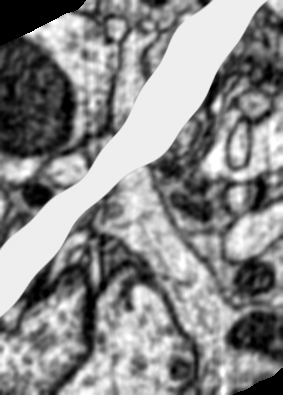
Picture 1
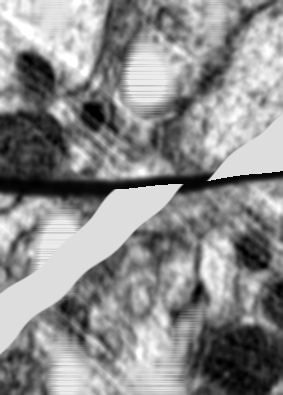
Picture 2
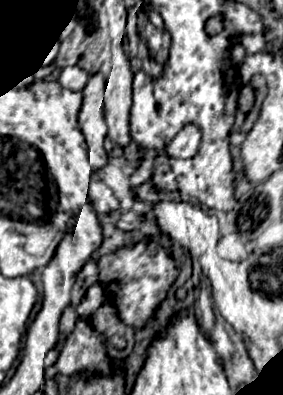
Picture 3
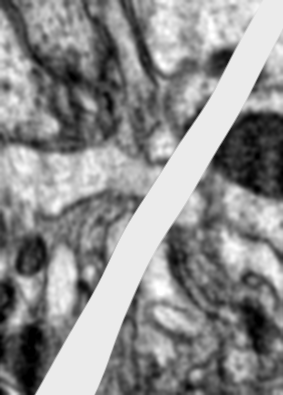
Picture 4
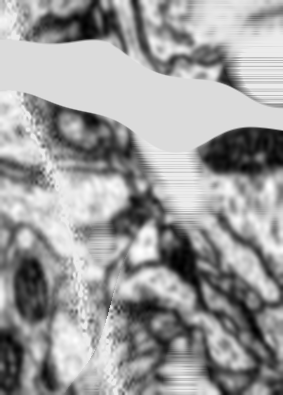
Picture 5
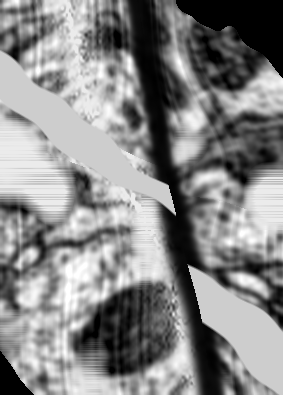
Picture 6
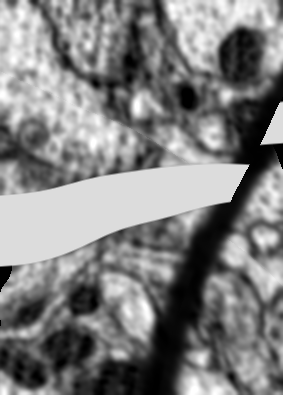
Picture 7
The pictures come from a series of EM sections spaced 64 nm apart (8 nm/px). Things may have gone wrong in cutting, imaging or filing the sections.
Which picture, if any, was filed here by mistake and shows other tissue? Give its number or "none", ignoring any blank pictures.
none

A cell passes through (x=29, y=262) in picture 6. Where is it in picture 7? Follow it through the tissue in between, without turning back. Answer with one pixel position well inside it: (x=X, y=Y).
(x=268, y=237)

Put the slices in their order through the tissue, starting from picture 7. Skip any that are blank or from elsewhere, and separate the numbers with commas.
7, 2, 1, 4, 5, 3, 6

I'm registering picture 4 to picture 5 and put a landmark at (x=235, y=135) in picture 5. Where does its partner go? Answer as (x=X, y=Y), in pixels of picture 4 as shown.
(x=249, y=157)

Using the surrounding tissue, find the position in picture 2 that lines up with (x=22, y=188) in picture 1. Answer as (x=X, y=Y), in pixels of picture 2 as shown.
(x=82, y=107)

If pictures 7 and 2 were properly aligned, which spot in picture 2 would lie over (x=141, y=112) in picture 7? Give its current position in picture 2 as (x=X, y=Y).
(x=138, y=139)

